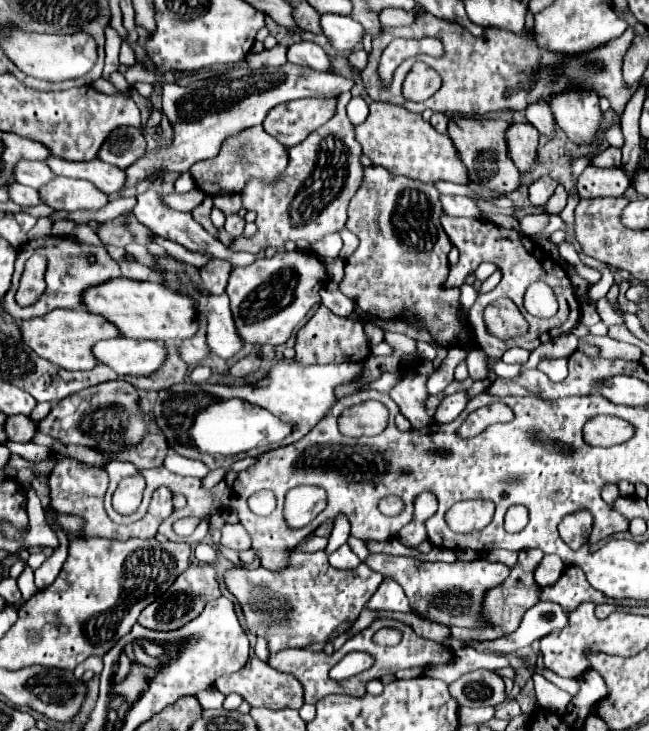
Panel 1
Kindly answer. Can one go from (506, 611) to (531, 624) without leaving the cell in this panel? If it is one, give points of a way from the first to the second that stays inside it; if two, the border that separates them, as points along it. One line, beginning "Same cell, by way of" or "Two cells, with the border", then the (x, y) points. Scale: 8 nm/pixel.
Two cells, with the border (469, 644), (471, 642), (493, 641), (517, 631), (526, 611), (541, 600)

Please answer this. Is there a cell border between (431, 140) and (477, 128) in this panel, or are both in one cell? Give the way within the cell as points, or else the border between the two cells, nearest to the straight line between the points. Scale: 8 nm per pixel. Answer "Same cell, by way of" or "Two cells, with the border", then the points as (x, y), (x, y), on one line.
Two cells, with the border (447, 134), (453, 141), (455, 150), (457, 151), (460, 161), (463, 163), (463, 166), (466, 166), (467, 178), (469, 179), (469, 182)

